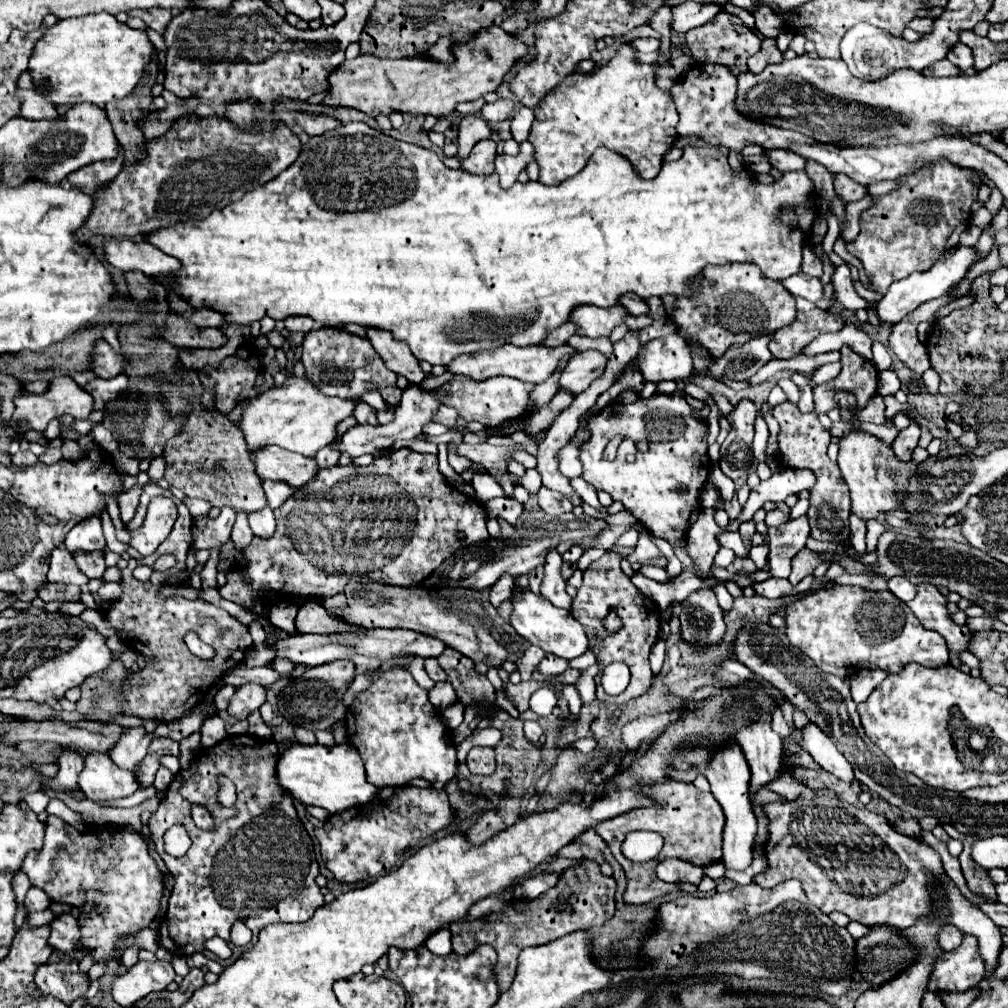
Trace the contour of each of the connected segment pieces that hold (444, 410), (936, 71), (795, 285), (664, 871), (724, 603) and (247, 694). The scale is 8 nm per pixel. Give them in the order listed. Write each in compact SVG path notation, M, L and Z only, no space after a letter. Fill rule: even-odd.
M441 406L439 410L437 410L437 414L435 414L435 422L439 422L439 424L445 424L447 428L453 428L455 426L455 420L459 418L459 414L453 410L453 408L447 408L447 406Z
M939 60L933 66L925 68L921 74L923 76L957 76L961 70L957 66L953 66L949 60Z
M795 274L789 276L787 280L783 280L783 286L793 294L793 296L801 296L807 298L811 302L817 302L823 296L823 284L819 278L807 276L807 274Z
M667 858L667 860L659 862L655 872L657 872L657 878L661 878L663 882L699 884L701 878L703 878L703 872L701 872L699 866L689 864L685 860L677 860L677 858Z
M717 584L717 586L713 586L713 592L717 594L717 600L719 600L719 606L725 610L725 612L729 612L731 610L731 606L733 606L733 596L723 588L723 584Z
M243 684L235 690L227 712L235 720L245 720L249 712L257 710L265 702L265 688L261 684Z

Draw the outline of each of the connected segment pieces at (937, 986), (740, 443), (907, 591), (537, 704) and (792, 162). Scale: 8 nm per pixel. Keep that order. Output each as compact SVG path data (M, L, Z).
M965 934L959 948L945 952L933 966L929 992L965 992L981 982L981 960L975 936Z
M743 400L737 404L737 408L727 416L731 422L731 432L721 444L721 463L719 466L725 475L736 480L751 468L753 452L753 420L757 418L757 406L749 400Z
M895 576L895 578L891 578L887 582L887 588L889 588L889 592L893 592L903 602L909 602L909 600L915 598L915 586L907 578Z
M539 688L533 696L531 696L531 700L529 700L529 708L537 714L537 716L551 716L551 712L553 712L553 708L555 708L555 704L557 704L557 696L555 696L555 692L551 690L551 688Z
M771 150L771 152L765 152L769 164L779 170L779 172L787 172L787 170L801 170L805 168L805 158L801 158L799 154L795 152L789 152L789 150Z

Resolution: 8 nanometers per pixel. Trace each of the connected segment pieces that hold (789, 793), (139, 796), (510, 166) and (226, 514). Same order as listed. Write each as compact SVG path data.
M783 774L781 778L777 778L777 780L771 780L771 784L765 784L771 792L775 792L775 794L781 794L783 798L787 798L787 800L795 800L803 790L807 790L803 784L799 784L793 776L787 776L787 774Z
M150 786L149 788L139 788L134 794L126 798L118 799L112 802L104 802L102 806L104 807L115 807L115 808L130 808L141 804L147 799L150 799L157 794L155 794L155 787Z
M526 140L520 144L520 152L517 156L509 156L509 154L499 154L495 160L495 172L499 174L499 184L503 188L509 188L517 182L519 172L534 159L534 148L532 144Z
M221 508L221 514L217 518L211 516L197 516L193 520L193 538L195 546L201 550L221 550L231 536L231 526L235 522L235 512L231 508Z

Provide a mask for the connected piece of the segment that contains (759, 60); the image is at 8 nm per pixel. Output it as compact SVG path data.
M767 38L767 40L763 40L761 50L755 56L751 56L751 60L749 60L749 72L751 74L759 74L767 64L775 64L775 62L781 62L781 60L783 60L783 54L779 52L775 40Z

